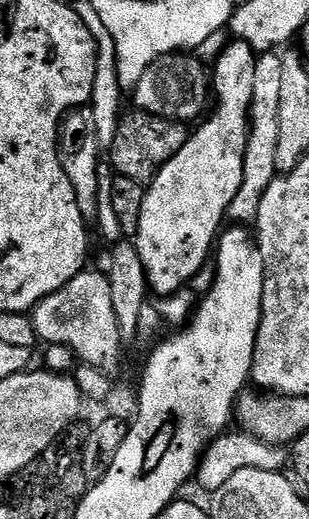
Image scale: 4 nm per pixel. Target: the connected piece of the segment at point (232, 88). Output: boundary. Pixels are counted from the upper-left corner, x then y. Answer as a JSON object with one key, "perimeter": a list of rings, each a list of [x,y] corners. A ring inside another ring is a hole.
{"perimeter":[[[227,41],[220,55],[213,63],[212,90],[218,93],[218,107],[214,115],[187,137],[184,148],[160,168],[154,181],[146,186],[144,208],[140,208],[140,228],[136,235],[138,255],[144,264],[146,280],[155,295],[174,294],[177,290],[189,287],[190,281],[211,257],[216,239],[227,221],[227,210],[240,190],[244,180],[245,150],[248,148],[251,132],[251,106],[253,104],[253,85],[256,84],[256,51],[246,42]]]}

